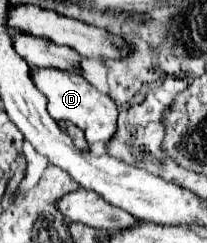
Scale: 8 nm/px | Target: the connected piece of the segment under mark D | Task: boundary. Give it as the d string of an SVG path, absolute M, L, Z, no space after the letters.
M37 68L31 70L31 80L39 92L49 98L49 114L53 120L69 120L85 132L87 142L107 142L115 134L117 126L117 106L107 96L93 88L83 76L71 74L57 68Z

